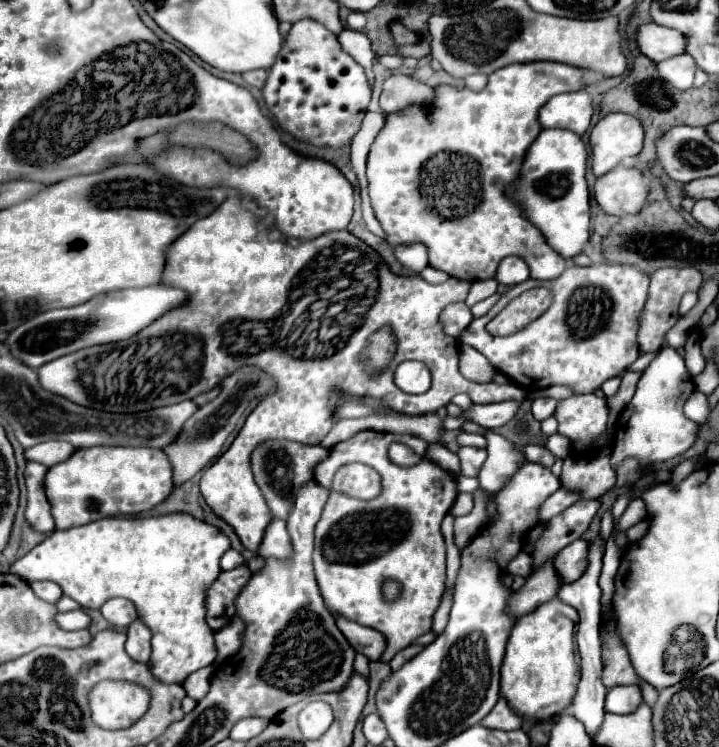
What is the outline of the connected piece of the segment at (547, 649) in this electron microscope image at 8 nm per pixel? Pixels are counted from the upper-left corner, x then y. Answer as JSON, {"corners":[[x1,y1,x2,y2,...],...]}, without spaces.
{"corners":[[559,598,545,602,535,612,525,614,515,622,501,664,501,694,517,714,545,720,571,706,579,682,579,662,573,640,577,622,577,610]]}

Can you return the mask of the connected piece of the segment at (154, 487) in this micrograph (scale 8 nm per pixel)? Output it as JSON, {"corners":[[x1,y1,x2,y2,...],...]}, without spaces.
{"corners":[[93,446,75,450,65,462,51,466,45,474,45,494,51,504,51,514,57,530,69,530,105,516,127,516,155,508,173,492,171,466,163,450,133,448,133,446]]}

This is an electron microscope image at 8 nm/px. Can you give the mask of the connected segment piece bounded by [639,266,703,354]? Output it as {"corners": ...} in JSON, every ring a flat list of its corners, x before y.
{"corners":[[695,266,685,268,659,268,651,274,651,286,647,296,647,306,643,308,643,314,639,314,639,350,641,354,657,352,663,346,665,332,677,322,679,318,679,300,685,292,697,292,703,282,703,274,695,270]]}

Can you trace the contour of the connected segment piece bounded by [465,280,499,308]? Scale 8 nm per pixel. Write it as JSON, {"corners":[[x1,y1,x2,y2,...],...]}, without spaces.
{"corners":[[479,280,479,282,473,282,471,284,471,290,467,294,465,304,471,308,473,304,477,304,477,302,489,298,489,296,493,296,497,292,497,288,499,288,499,282,497,280]]}

